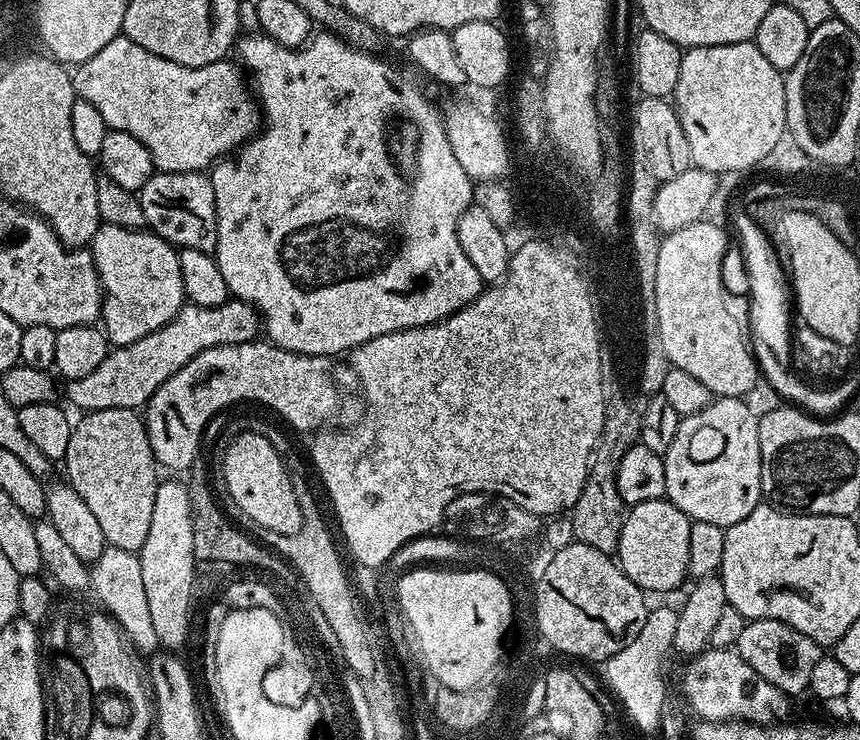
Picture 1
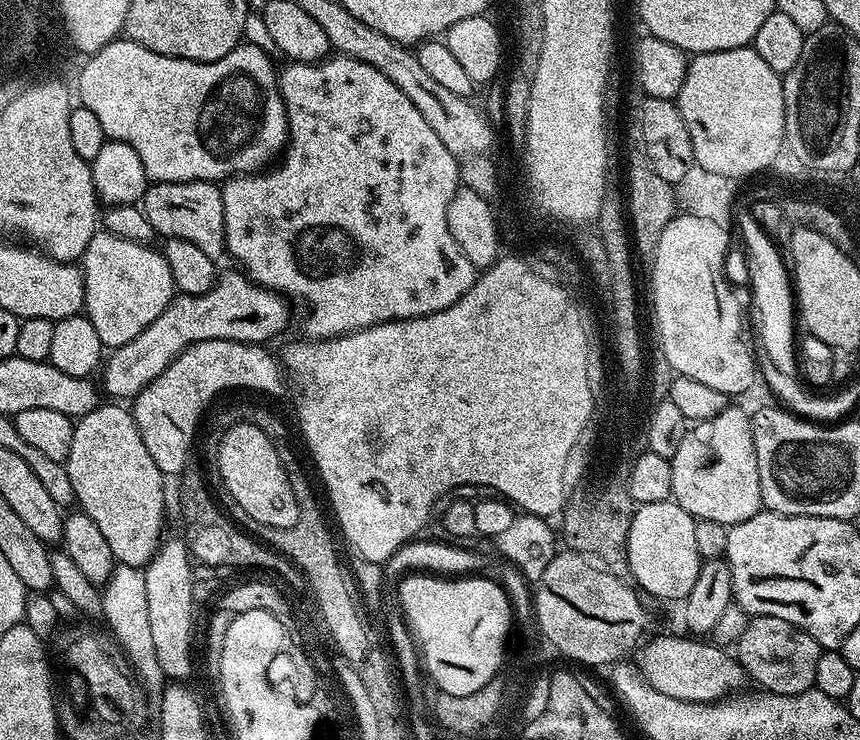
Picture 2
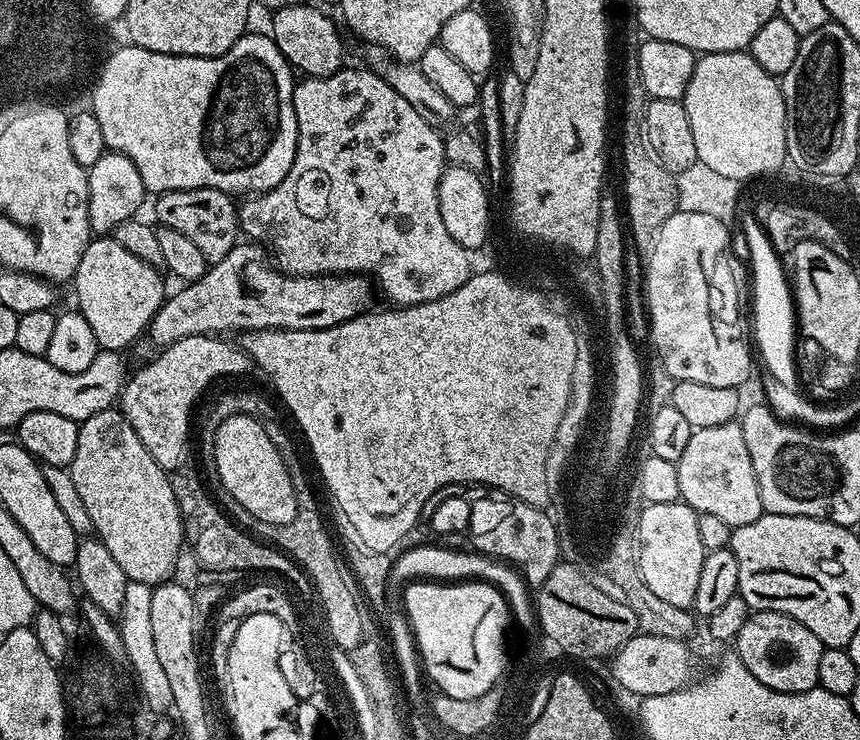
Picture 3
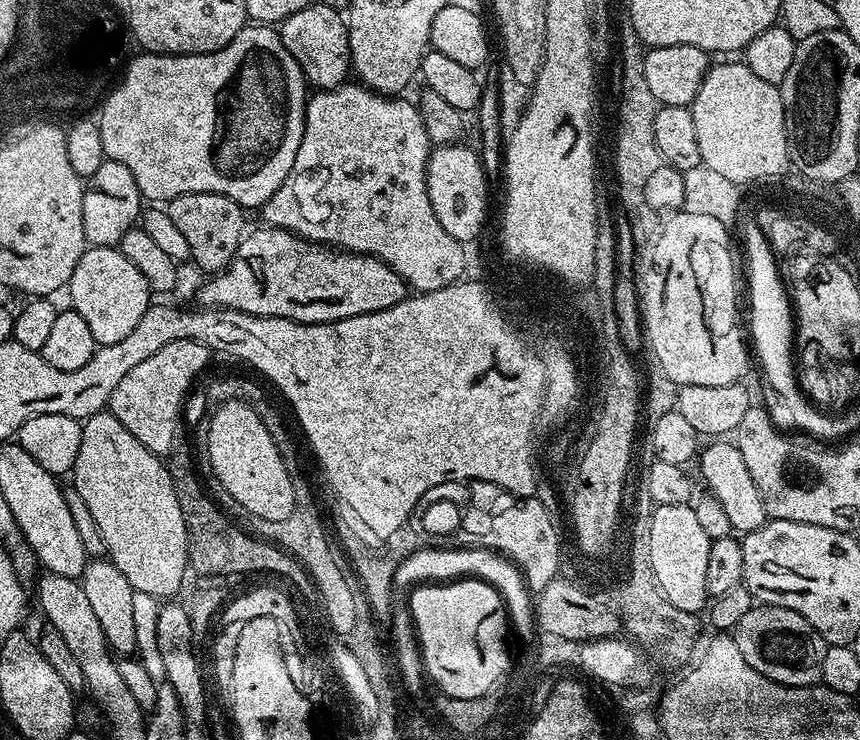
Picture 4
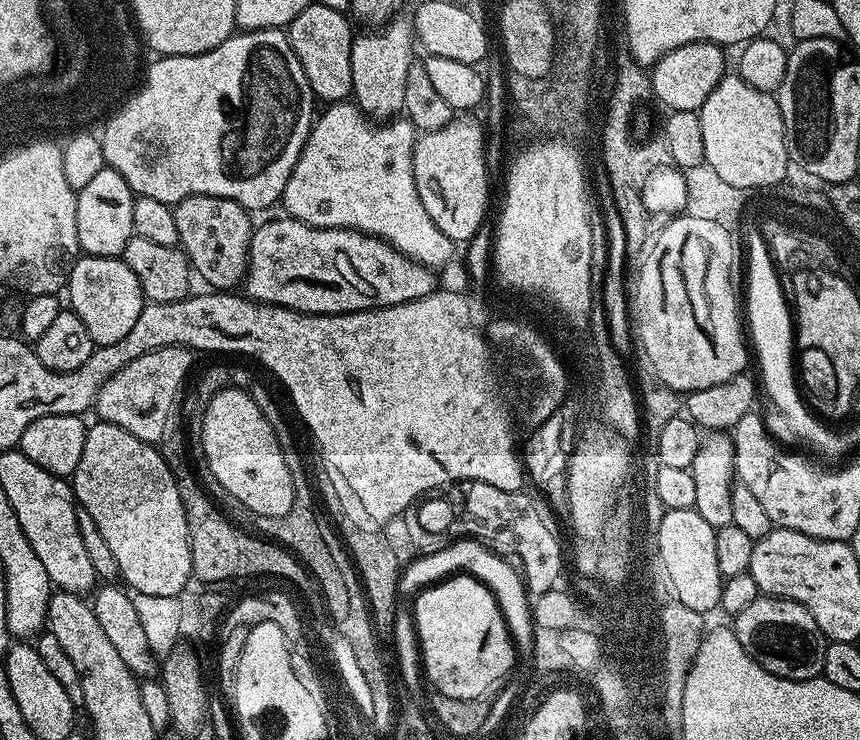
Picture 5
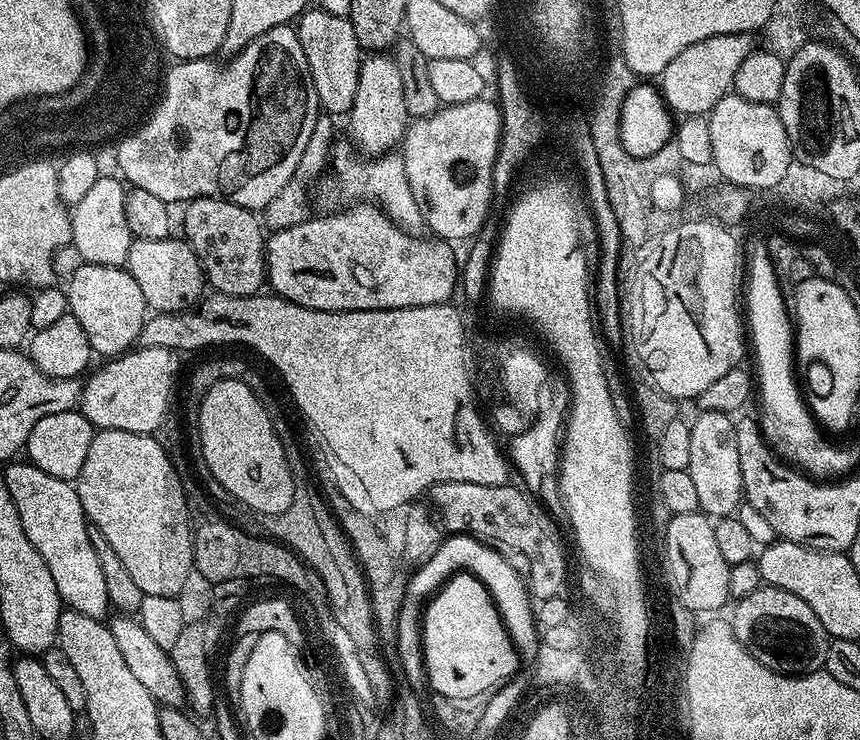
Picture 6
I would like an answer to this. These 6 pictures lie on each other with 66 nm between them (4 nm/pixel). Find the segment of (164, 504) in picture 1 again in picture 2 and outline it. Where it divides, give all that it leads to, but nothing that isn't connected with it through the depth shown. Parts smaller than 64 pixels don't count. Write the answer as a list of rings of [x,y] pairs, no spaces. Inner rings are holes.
[[[165,539],[156,557],[143,569],[146,582],[146,610],[158,666],[172,682],[184,682],[192,672],[192,600],[194,601],[194,561],[183,539]]]

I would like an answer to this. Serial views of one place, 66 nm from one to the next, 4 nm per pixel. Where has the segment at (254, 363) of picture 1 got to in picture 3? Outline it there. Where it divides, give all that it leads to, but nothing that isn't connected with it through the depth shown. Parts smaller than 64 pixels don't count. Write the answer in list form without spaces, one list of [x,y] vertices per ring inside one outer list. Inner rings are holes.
[[[215,335],[187,336],[161,347],[157,351],[160,353],[149,364],[138,372],[133,371],[125,379],[124,387],[120,390],[119,411],[123,412],[126,422],[134,426],[134,434],[142,438],[142,446],[150,450],[150,458],[154,458],[154,462],[158,462],[158,466],[162,466],[169,474],[185,463],[190,417],[198,401],[205,395],[203,392],[215,380],[223,376],[240,376],[250,368],[249,358],[243,348],[235,343],[227,344],[224,340],[227,339]]]

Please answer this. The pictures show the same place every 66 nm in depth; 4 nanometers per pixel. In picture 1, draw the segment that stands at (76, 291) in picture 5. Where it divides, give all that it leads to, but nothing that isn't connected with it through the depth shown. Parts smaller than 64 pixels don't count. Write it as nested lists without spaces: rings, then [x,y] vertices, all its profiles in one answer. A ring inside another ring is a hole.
[[[101,223],[100,229],[94,234],[90,251],[94,258],[94,266],[98,270],[98,278],[100,279],[100,287],[104,289],[104,306],[102,309],[102,331],[108,338],[109,345],[117,348],[124,348],[130,342],[138,342],[138,338],[146,338],[146,334],[150,334],[154,330],[158,330],[162,326],[166,326],[166,322],[170,322],[178,314],[178,310],[184,307],[186,301],[184,298],[184,287],[182,286],[182,270],[180,269],[180,254],[171,244],[167,244],[161,236],[157,236],[151,230],[141,230],[139,228],[123,228],[122,226],[110,226]]]

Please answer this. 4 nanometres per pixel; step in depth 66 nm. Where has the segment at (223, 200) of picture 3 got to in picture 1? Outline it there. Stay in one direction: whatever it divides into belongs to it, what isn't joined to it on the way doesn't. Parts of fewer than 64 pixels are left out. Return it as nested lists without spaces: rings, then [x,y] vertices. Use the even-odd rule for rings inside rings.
[[[153,171],[151,178],[139,190],[144,223],[167,244],[179,250],[202,250],[215,253],[218,242],[218,218],[214,206],[214,186],[211,175],[204,172]]]

